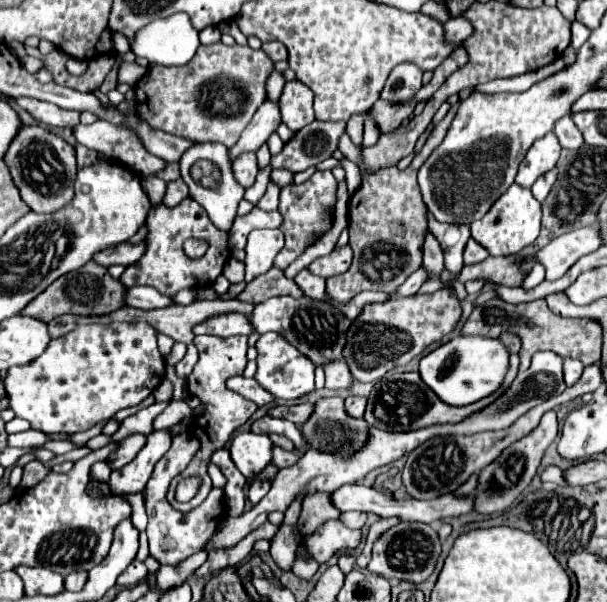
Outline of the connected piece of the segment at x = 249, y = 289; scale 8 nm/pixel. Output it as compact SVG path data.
M273 266L273 270L267 270L267 274L261 274L257 276L255 280L251 280L245 286L245 290L237 296L237 300L243 300L243 302L251 302L251 304L259 304L271 296L305 296L301 294L299 286L295 286L293 280L285 278L285 274Z

